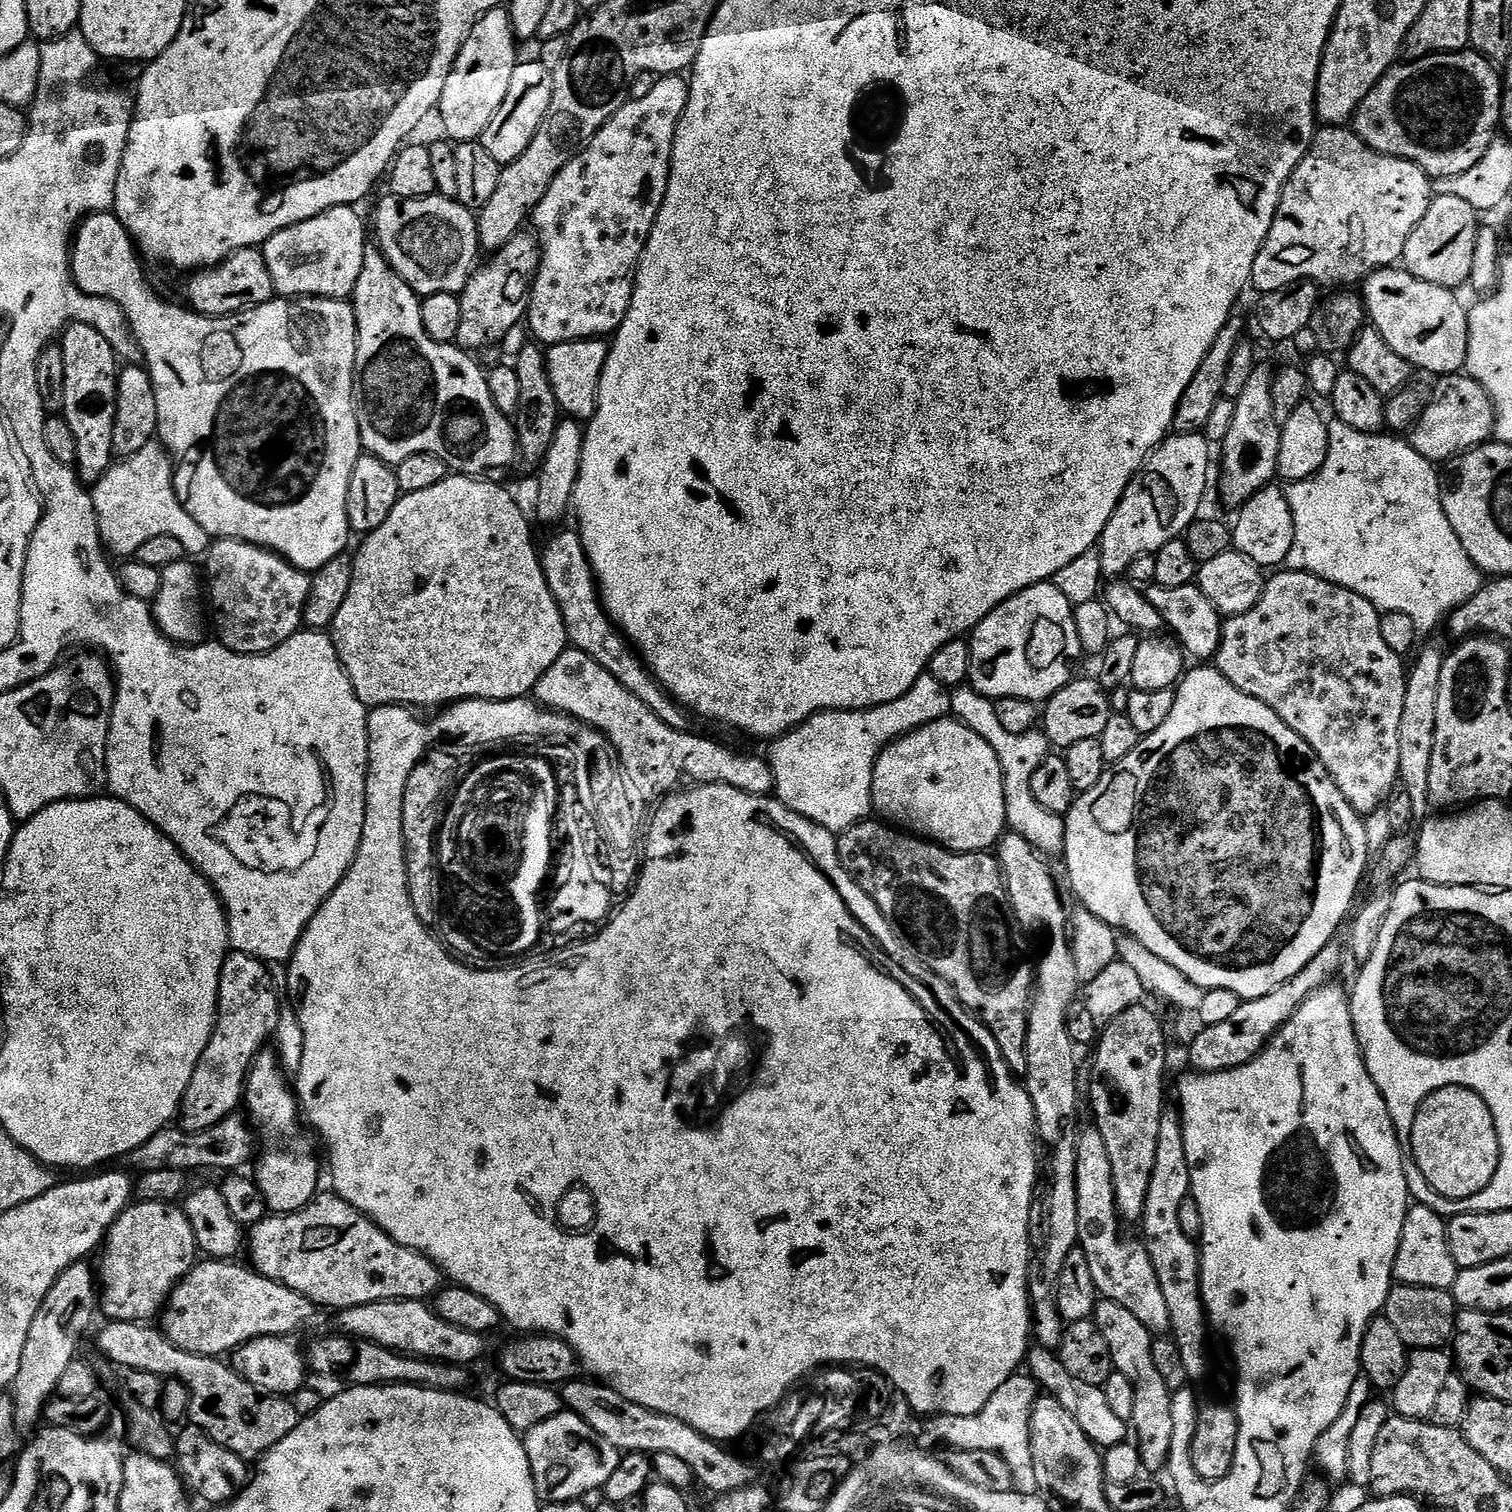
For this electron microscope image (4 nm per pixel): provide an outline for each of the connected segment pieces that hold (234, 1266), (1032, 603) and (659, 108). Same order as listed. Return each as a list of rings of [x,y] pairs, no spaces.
[[[208,1258],[190,1269],[173,1288],[162,1313],[162,1331],[170,1338],[170,1342],[174,1342],[174,1346],[190,1354],[224,1358],[259,1336],[292,1336],[299,1328],[306,1327],[315,1318],[316,1312],[318,1306],[314,1301],[277,1280],[266,1278],[251,1267],[243,1268],[240,1262]]]
[[[1054,582],[1035,584],[1018,594],[1014,594],[1006,602],[1002,602],[978,627],[970,633],[972,646],[972,665],[968,680],[972,691],[980,693],[989,701],[1002,698],[1022,698],[1047,702],[1062,686],[1066,686],[1077,675],[1076,663],[1085,655],[1082,642],[1078,642],[1078,626],[1074,605],[1058,590]]]
[[[683,75],[662,76],[657,79],[654,90],[650,90],[650,94],[646,94],[646,98],[629,99],[627,104],[620,107],[618,114],[610,117],[606,122],[606,126],[602,126],[602,130],[598,130],[596,137],[573,155],[572,159],[568,161],[568,165],[554,178],[554,182],[550,182],[550,190],[546,190],[546,198],[542,198],[542,202],[538,202],[538,206],[532,211],[530,224],[533,224],[531,227],[539,239],[541,249],[538,274],[532,283],[532,293],[528,295],[526,328],[528,324],[529,330],[537,336],[533,337],[541,345],[551,346],[574,342],[575,340],[608,338],[622,326],[622,322],[630,310],[632,291],[636,285],[636,271],[640,265],[644,247],[652,233],[658,210],[666,198],[666,186],[668,185],[670,166],[672,165],[672,147],[676,137],[676,127],[686,110],[688,86],[689,81]]]

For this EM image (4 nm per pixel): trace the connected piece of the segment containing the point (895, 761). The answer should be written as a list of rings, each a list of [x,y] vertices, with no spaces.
[[[945,718],[943,720],[932,720],[926,726],[916,728],[912,732],[907,732],[899,740],[894,740],[886,745],[878,762],[874,766],[874,782],[872,783],[872,806],[877,817],[883,818],[887,823],[901,829],[907,830],[913,836],[919,836],[925,840],[931,840],[933,844],[940,845],[941,848],[949,848],[951,852],[986,852],[993,846],[999,845],[1000,837],[1005,835],[1008,828],[1008,803],[1004,793],[1004,771],[1002,762],[986,742],[970,726],[966,726],[955,718]]]

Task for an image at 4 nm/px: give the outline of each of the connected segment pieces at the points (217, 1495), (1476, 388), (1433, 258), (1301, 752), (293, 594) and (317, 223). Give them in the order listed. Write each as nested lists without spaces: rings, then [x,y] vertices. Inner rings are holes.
[[[187,1426],[176,1436],[175,1467],[178,1469],[185,1485],[193,1497],[201,1496],[208,1504],[219,1506],[236,1499],[244,1491],[250,1479],[250,1464],[234,1450],[226,1450],[214,1442],[202,1429]],[[249,1468],[249,1472],[248,1472]]]
[[[1457,374],[1442,376],[1435,381],[1430,406],[1426,406],[1426,414],[1422,414],[1422,418],[1412,429],[1410,439],[1413,450],[1422,459],[1433,460],[1440,466],[1471,448],[1489,443],[1495,430],[1496,411],[1490,394],[1486,394],[1484,387],[1473,376]]]
[[[1437,196],[1426,210],[1426,218],[1414,226],[1414,234],[1406,238],[1403,267],[1414,278],[1453,290],[1463,289],[1470,278],[1470,266],[1474,263],[1476,236],[1482,227],[1476,221],[1478,212],[1470,202],[1462,198]]]
[[[1196,666],[1196,669],[1191,672],[1192,669],[1181,679],[1178,687],[1175,689],[1176,701],[1174,702],[1174,710],[1170,710],[1170,718],[1166,718],[1166,722],[1162,722],[1162,726],[1158,726],[1158,730],[1154,730],[1148,736],[1143,737],[1138,742],[1138,746],[1134,746],[1134,750],[1130,750],[1130,754],[1126,754],[1126,758],[1115,761],[1111,765],[1110,771],[1100,779],[1098,786],[1094,786],[1090,790],[1077,795],[1076,801],[1072,803],[1071,810],[1064,816],[1064,850],[1062,859],[1064,859],[1065,866],[1068,867],[1068,880],[1072,883],[1073,888],[1071,888],[1071,891],[1074,893],[1074,896],[1074,891],[1076,891],[1077,898],[1084,903],[1081,905],[1087,911],[1093,912],[1098,918],[1102,918],[1102,922],[1106,922],[1111,928],[1138,938],[1138,942],[1142,942],[1142,946],[1146,946],[1146,950],[1152,951],[1153,954],[1158,954],[1158,958],[1163,958],[1165,962],[1170,962],[1170,966],[1174,966],[1174,970],[1182,970],[1182,974],[1186,974],[1186,978],[1190,978],[1190,982],[1194,982],[1199,988],[1205,990],[1221,988],[1222,990],[1230,990],[1234,994],[1238,994],[1241,1001],[1253,1000],[1254,998],[1262,998],[1262,994],[1270,994],[1270,990],[1274,990],[1282,982],[1294,978],[1294,974],[1302,971],[1327,944],[1333,943],[1335,936],[1332,935],[1339,930],[1340,923],[1344,919],[1344,923],[1349,919],[1350,913],[1357,903],[1356,891],[1360,888],[1360,879],[1363,876],[1365,879],[1366,873],[1370,868],[1368,828],[1364,825],[1367,824],[1365,817],[1361,816],[1359,812],[1354,811],[1350,806],[1350,802],[1346,802],[1342,790],[1338,790],[1334,778],[1326,770],[1326,766],[1322,766],[1320,759],[1312,753],[1310,745],[1297,732],[1290,730],[1290,726],[1286,726],[1286,722],[1282,722],[1282,718],[1278,718],[1278,714],[1274,714],[1274,710],[1270,710],[1270,706],[1266,706],[1262,702],[1258,702],[1258,698],[1238,690],[1238,686],[1230,683],[1215,666]]]
[[[217,539],[206,553],[207,560],[206,600],[210,605],[210,620],[216,623],[219,643],[225,648],[243,656],[260,656],[282,646],[286,638],[301,631],[304,607],[311,590],[312,576],[309,573],[298,570],[277,552],[259,548],[257,544],[248,544],[244,540]]]
[[[352,206],[331,208],[301,224],[278,230],[262,246],[270,278],[277,293],[284,298],[319,298],[321,300],[348,300],[356,288],[358,274],[362,274],[364,241],[364,220]]]

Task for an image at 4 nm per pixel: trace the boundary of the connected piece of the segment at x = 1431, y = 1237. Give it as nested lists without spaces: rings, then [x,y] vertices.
[[[1419,1202],[1413,1203],[1402,1226],[1402,1238],[1392,1271],[1396,1284],[1406,1286],[1430,1286],[1451,1289],[1458,1269],[1450,1254],[1448,1226],[1445,1217]]]

